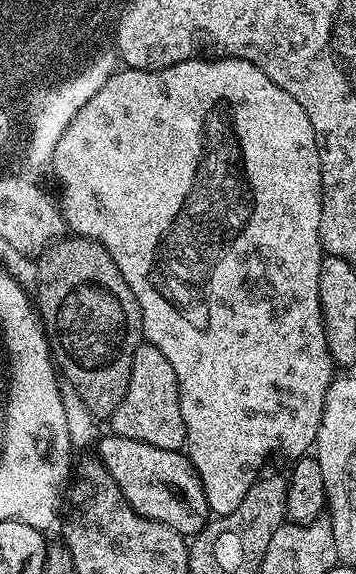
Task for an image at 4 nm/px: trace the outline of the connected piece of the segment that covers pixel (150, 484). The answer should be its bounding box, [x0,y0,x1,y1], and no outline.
[97,433,207,537]

